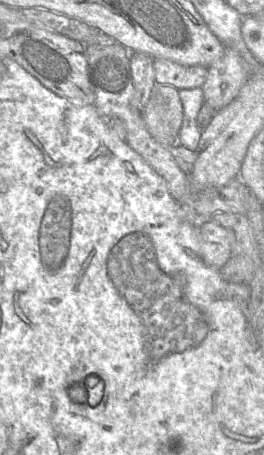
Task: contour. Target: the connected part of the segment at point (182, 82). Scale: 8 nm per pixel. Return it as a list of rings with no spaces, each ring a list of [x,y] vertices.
[[[163,58],[154,59],[155,80],[157,84],[171,85],[178,91],[202,87],[208,68],[203,66],[184,66]]]

